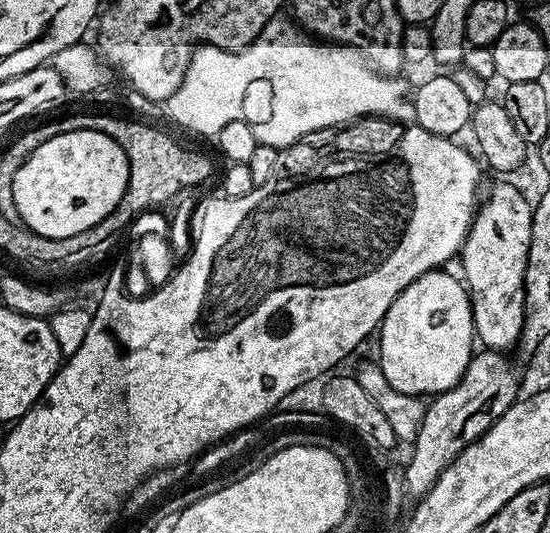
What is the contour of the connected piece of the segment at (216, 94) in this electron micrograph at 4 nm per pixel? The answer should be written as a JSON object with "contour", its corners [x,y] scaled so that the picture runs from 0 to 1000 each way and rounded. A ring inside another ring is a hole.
{"contour":[[[498,36],[485,43],[485,51],[478,51],[478,58],[465,73],[462,73],[449,88],[440,92],[400,92],[389,84],[371,81],[360,83],[353,90],[340,133],[333,141],[333,152],[325,156],[325,163],[318,171],[318,178],[311,178],[304,191],[307,203],[307,220],[322,235],[331,235],[336,242],[345,242],[351,250],[380,250],[391,253],[405,238],[413,238],[413,231],[427,231],[440,227],[456,238],[456,246],[464,246],[464,261],[476,272],[491,272],[502,280],[524,280],[527,272],[540,270],[542,265],[560,259],[562,250],[576,250],[582,242],[611,244],[615,238],[625,238],[636,231],[647,229],[658,220],[684,220],[698,223],[709,220],[715,227],[736,227],[744,231],[751,227],[755,216],[755,201],[751,199],[751,176],[745,161],[736,161],[735,143],[729,141],[695,141],[687,131],[680,129],[664,105],[649,92],[640,92],[635,84],[609,84],[593,81],[582,73],[571,73],[567,68],[556,66],[531,38]]]}

